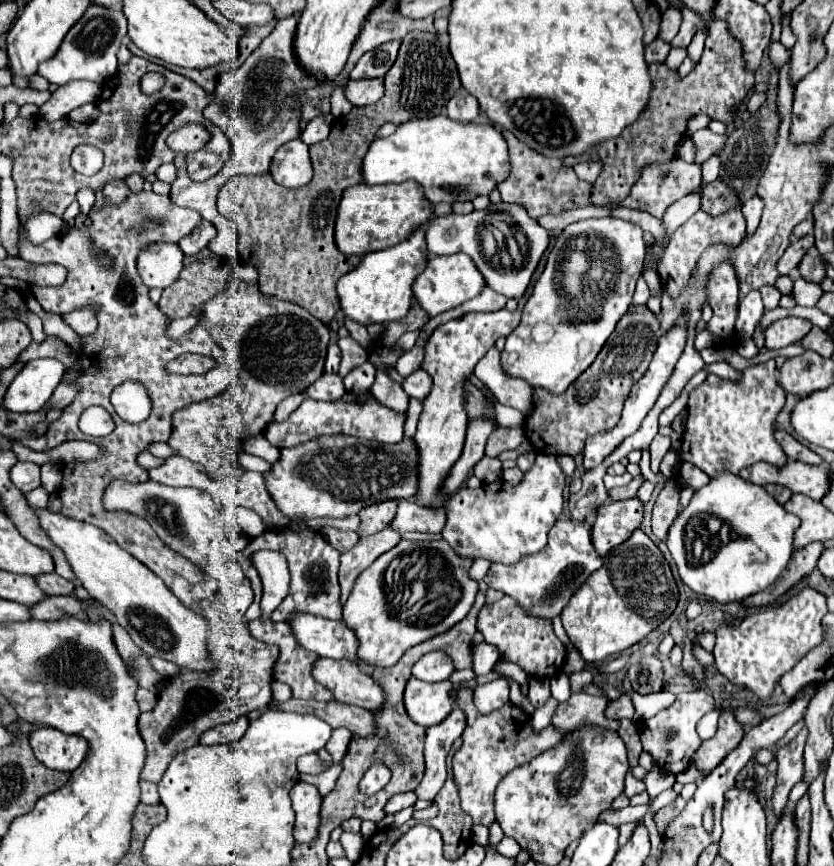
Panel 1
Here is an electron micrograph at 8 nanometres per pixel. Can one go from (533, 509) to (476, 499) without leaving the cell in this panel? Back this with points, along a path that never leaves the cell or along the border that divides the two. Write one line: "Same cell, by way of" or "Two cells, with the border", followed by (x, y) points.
Same cell, by way of (506, 497)

